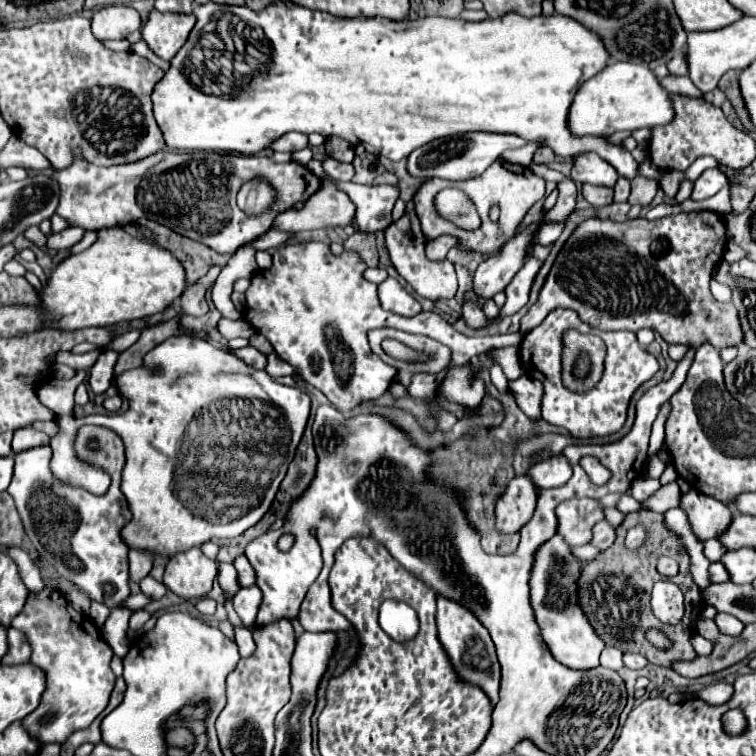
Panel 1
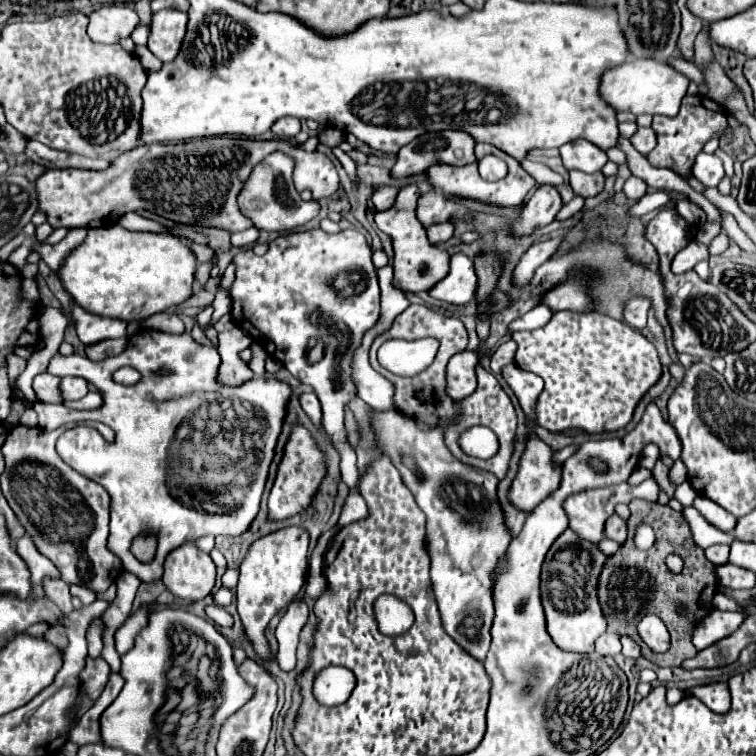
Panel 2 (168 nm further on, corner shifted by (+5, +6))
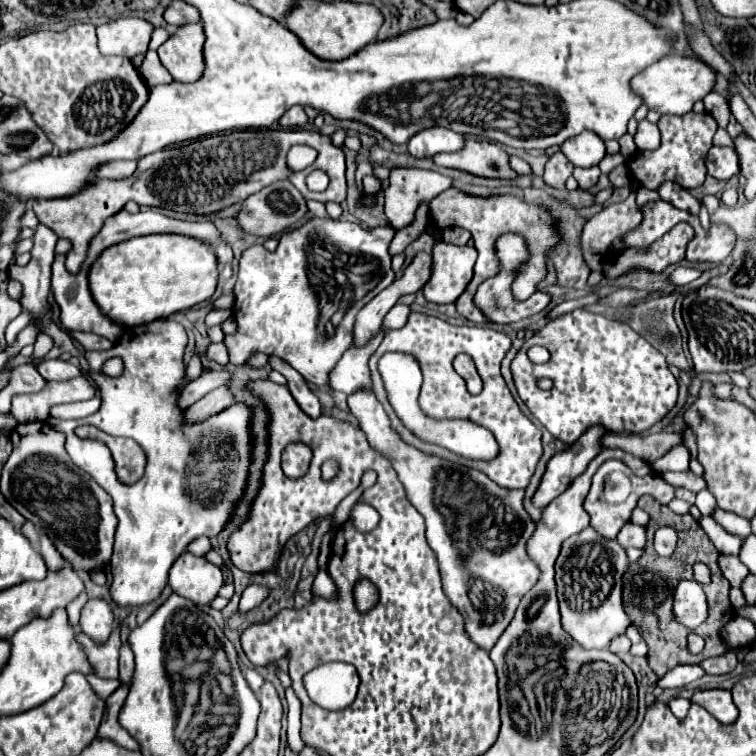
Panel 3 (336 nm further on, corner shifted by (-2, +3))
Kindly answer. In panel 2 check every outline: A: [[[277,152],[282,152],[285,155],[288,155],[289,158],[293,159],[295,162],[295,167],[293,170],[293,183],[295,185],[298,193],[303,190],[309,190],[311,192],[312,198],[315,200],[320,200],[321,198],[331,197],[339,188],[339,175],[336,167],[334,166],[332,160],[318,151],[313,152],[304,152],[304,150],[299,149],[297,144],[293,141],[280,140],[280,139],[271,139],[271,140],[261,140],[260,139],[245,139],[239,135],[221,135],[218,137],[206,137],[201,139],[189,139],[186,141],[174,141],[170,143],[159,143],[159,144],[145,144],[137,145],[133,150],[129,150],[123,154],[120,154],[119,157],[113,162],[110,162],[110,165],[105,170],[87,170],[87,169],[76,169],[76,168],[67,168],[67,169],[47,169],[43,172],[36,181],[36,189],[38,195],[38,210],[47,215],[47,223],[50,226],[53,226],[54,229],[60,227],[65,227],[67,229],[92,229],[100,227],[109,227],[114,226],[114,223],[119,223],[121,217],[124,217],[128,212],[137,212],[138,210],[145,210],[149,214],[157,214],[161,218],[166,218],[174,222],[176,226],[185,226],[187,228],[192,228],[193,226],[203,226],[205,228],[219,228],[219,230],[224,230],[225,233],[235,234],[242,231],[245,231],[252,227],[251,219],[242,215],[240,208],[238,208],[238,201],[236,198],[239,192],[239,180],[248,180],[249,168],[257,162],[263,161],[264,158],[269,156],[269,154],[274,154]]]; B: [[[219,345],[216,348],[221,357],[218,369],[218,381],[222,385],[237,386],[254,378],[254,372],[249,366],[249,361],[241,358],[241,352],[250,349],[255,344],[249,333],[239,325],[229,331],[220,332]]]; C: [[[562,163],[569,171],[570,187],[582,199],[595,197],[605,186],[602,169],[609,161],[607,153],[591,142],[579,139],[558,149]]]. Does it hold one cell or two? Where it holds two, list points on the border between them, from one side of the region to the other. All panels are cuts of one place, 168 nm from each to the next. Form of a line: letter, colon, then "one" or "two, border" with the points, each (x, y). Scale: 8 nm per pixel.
A: one
B: one
C: two, border (569, 171), (576, 169), (589, 173), (594, 171), (601, 172)

